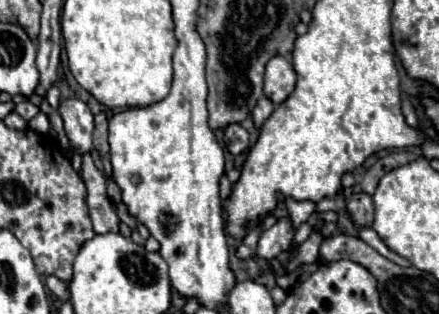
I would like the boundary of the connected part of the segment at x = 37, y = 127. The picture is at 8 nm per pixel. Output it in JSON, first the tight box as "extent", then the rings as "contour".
{"extent":[28,111,51,134],"contour":[[[40,111],[36,117],[28,122],[28,127],[34,131],[46,134],[51,128],[48,116]]]}

